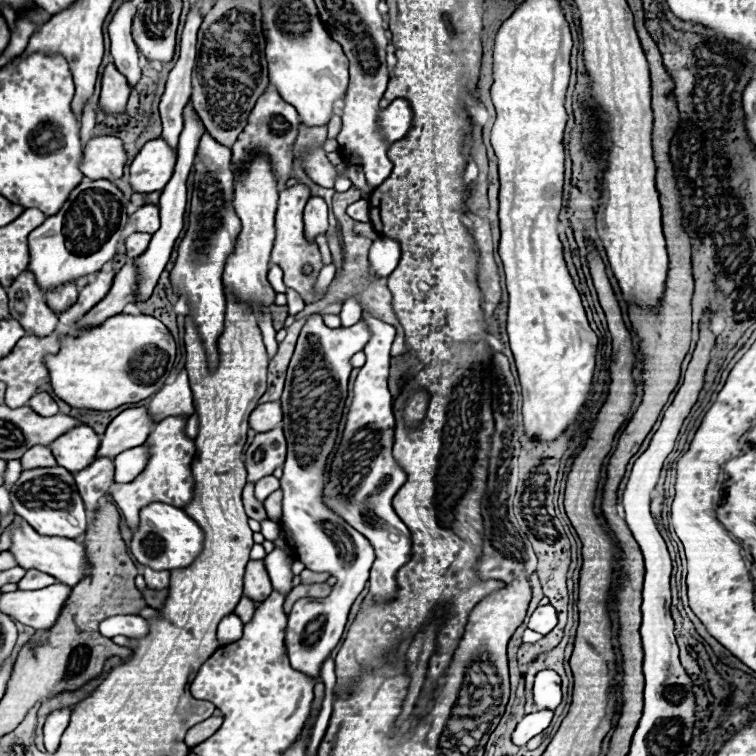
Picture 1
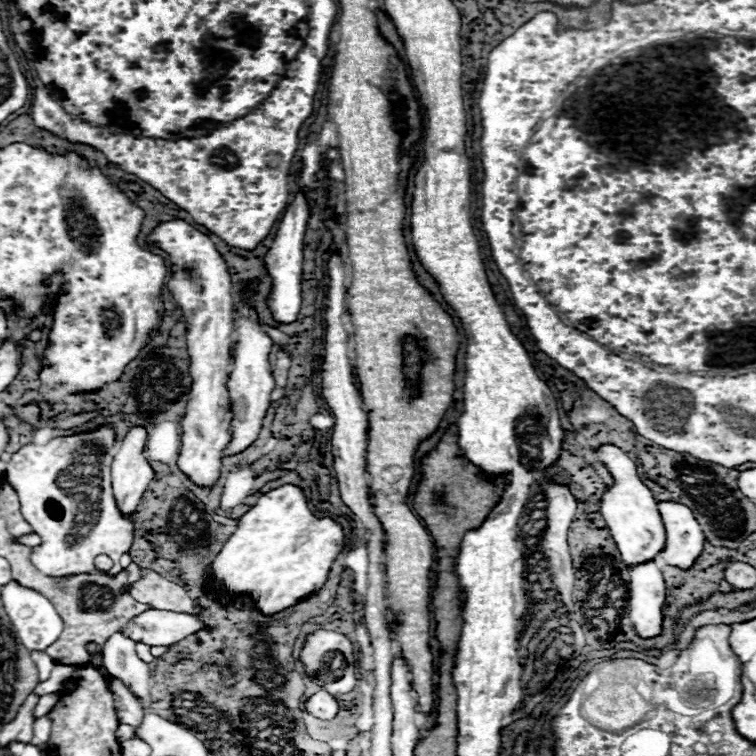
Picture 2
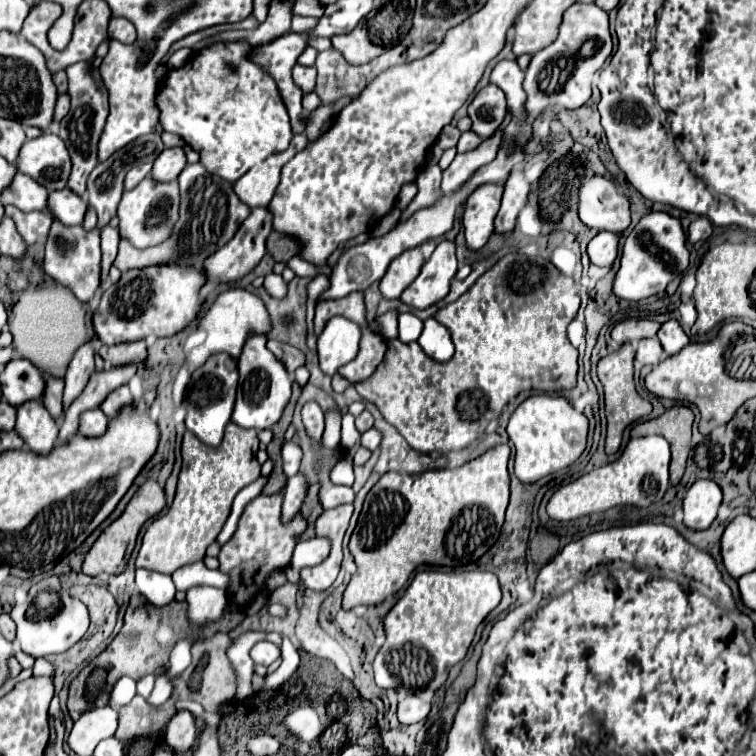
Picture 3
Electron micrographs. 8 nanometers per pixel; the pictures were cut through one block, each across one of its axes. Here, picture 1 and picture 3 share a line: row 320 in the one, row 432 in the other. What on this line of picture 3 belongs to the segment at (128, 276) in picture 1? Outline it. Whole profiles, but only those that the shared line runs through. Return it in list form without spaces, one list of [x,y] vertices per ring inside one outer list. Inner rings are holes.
[[[100,408],[86,410],[86,412],[80,414],[78,432],[82,436],[98,436],[98,434],[104,434],[106,432],[106,426],[108,426],[108,418],[106,418],[106,414],[102,414]]]

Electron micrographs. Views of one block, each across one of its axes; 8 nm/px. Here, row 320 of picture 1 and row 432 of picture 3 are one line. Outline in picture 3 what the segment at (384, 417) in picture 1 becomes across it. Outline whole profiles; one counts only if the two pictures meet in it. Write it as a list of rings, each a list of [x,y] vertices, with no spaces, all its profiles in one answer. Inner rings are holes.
[[[376,428],[362,434],[362,446],[368,450],[376,450],[380,446],[380,442],[382,442],[382,432]]]

